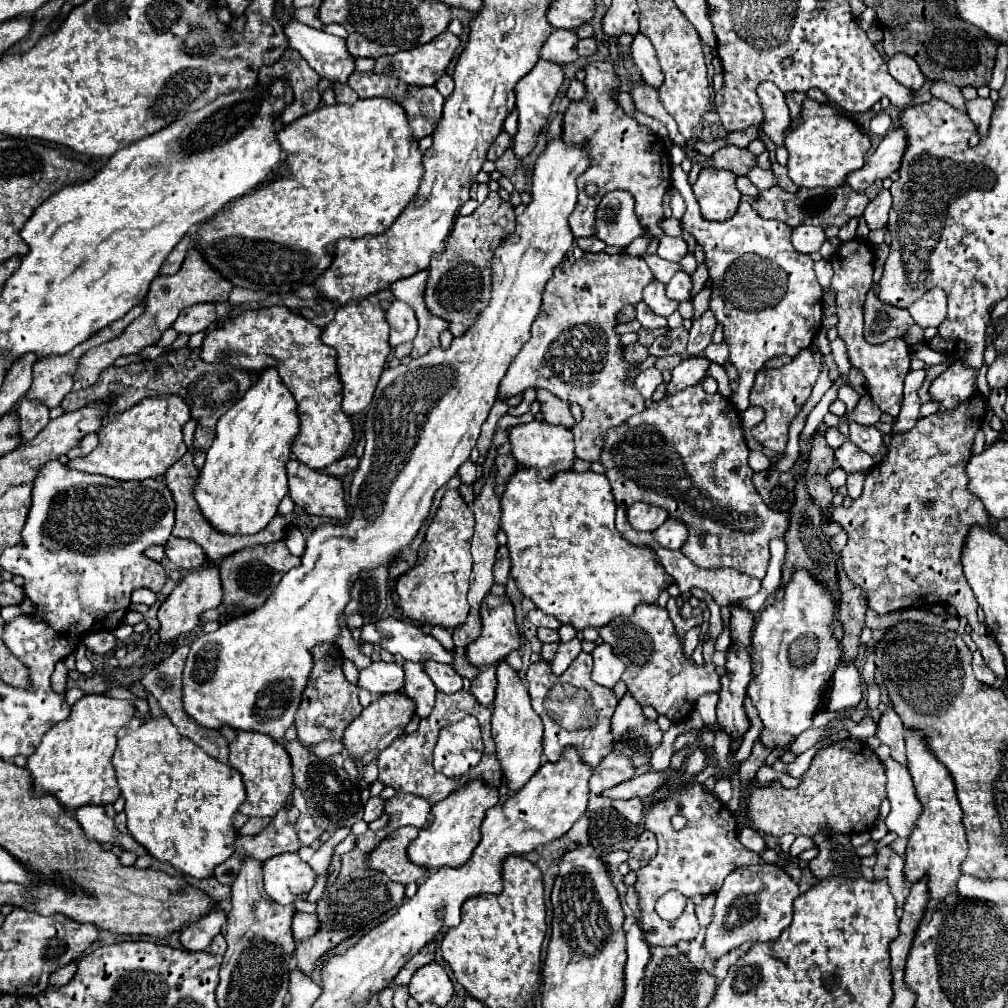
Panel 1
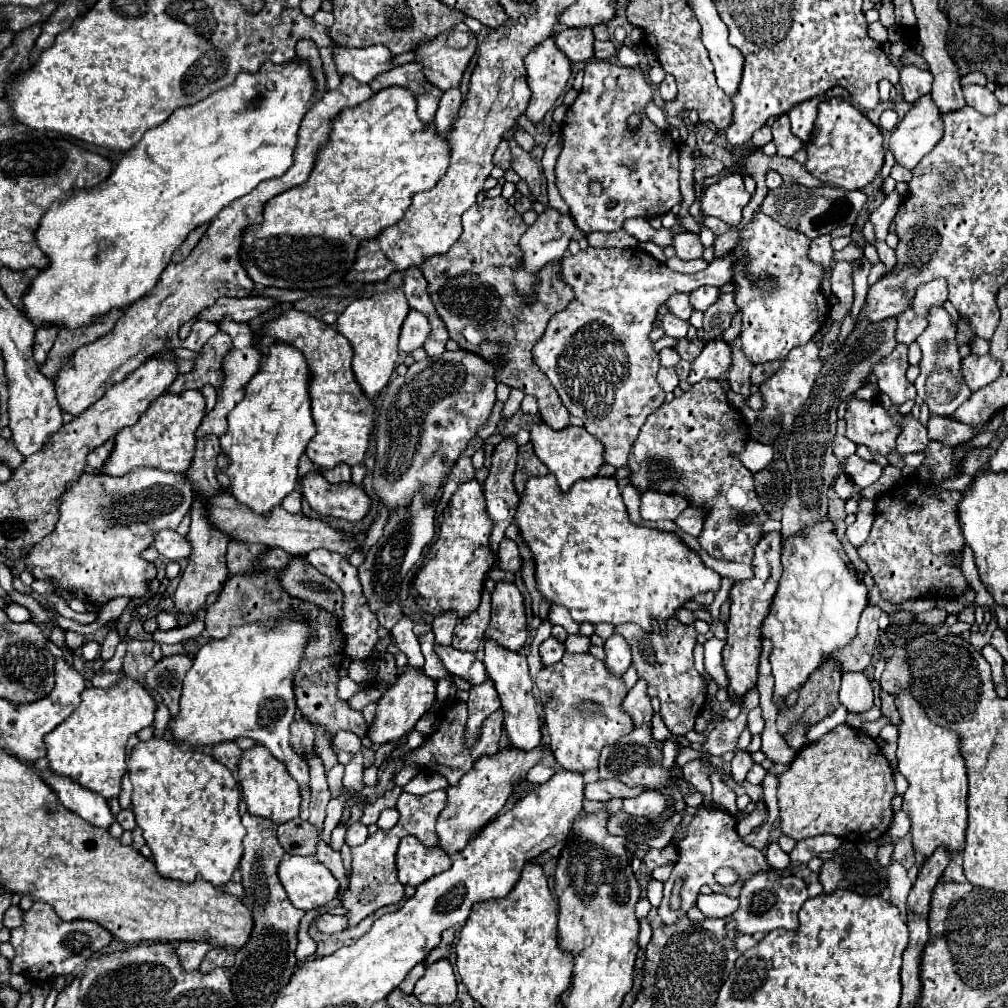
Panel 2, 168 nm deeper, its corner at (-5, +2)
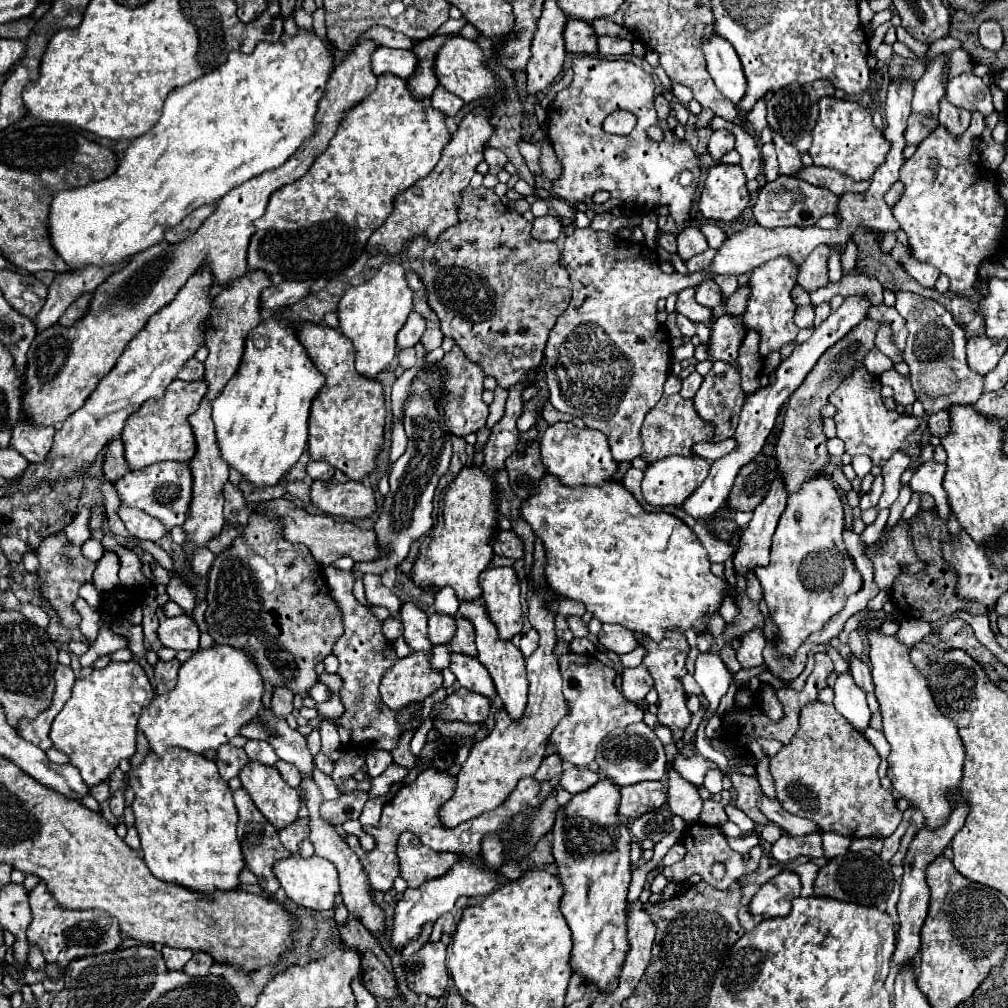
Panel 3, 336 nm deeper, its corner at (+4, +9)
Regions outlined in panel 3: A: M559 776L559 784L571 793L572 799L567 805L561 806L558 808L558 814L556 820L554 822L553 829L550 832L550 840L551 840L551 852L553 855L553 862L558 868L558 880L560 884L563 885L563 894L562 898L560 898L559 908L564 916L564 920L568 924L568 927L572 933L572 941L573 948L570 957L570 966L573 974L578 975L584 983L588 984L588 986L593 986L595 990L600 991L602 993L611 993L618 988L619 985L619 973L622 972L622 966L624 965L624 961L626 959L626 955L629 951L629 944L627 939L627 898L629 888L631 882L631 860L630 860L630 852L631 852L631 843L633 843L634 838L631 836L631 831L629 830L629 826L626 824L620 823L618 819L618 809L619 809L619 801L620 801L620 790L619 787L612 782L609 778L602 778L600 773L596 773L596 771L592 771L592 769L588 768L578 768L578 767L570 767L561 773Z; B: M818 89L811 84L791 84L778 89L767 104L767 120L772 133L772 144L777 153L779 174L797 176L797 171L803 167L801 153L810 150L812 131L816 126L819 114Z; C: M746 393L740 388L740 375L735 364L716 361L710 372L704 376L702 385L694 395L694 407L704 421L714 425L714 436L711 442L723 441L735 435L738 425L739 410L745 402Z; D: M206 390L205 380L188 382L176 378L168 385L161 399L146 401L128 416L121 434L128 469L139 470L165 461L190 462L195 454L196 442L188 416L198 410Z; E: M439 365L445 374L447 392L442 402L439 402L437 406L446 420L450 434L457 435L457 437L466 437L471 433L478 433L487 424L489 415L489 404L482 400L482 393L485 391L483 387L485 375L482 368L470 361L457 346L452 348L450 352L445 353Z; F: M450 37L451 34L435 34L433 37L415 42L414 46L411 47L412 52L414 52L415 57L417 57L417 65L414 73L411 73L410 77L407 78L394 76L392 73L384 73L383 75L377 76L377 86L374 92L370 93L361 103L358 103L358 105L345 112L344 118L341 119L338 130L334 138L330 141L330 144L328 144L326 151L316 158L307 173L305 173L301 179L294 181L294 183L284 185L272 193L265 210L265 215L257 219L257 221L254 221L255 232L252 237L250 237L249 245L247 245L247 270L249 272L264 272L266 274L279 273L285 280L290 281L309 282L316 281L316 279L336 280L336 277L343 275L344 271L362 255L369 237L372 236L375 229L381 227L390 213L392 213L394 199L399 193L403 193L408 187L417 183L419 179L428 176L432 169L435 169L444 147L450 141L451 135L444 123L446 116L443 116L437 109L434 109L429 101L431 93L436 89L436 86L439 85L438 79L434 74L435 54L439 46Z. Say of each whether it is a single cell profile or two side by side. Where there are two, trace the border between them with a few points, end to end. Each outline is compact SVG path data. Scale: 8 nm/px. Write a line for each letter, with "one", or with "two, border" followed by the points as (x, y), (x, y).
A: two, border (602, 779), (598, 780), (590, 788), (581, 790), (573, 796)
B: two, border (771, 129), (773, 128), (787, 142), (801, 152)
C: one
D: one
E: one
F: two, border (405, 78), (407, 88), (412, 95), (416, 98), (428, 98)

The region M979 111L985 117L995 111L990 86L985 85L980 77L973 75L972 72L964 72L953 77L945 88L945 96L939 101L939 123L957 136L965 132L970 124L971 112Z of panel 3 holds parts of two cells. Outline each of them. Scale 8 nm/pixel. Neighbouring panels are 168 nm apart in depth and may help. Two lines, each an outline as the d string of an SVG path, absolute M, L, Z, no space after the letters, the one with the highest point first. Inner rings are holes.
M972 72L953 77L945 88L945 96L957 107L967 111L979 111L985 117L995 111L990 86Z
M942 96L939 101L939 123L946 126L946 128L957 136L965 132L967 126L970 124L971 111L957 107L950 103L946 96Z

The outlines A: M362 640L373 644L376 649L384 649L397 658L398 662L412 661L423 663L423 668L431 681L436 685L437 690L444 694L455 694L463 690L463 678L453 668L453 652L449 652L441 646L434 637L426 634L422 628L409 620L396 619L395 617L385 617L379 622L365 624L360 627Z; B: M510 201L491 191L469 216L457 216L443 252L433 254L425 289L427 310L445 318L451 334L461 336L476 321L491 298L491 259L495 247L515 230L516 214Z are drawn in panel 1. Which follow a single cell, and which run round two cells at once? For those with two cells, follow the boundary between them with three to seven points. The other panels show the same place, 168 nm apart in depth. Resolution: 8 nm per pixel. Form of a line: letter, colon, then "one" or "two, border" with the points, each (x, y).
A: two, border (423, 663), (428, 659), (433, 659), (451, 665)
B: one

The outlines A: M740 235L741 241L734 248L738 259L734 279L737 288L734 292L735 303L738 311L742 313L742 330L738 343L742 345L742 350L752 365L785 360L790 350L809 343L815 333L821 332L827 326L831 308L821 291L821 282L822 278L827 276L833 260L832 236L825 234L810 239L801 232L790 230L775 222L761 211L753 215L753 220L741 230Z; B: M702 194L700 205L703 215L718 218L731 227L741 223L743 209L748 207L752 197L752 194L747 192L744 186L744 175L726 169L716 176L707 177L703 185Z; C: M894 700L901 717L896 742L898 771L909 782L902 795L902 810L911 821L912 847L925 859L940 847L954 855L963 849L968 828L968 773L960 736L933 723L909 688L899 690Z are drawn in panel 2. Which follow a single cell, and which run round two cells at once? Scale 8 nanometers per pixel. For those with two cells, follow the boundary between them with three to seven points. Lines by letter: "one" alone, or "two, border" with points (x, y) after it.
A: two, border (812, 239), (807, 254), (811, 260), (823, 269), (822, 277)
B: one
C: one

